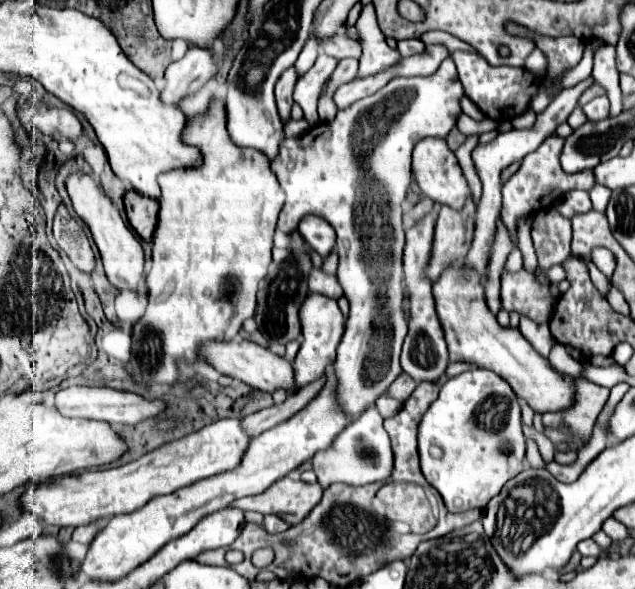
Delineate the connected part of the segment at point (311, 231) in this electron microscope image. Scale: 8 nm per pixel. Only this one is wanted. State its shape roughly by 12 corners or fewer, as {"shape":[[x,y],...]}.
{"shape":[[314,215],[300,221],[304,241],[322,257],[334,247],[334,229]]}

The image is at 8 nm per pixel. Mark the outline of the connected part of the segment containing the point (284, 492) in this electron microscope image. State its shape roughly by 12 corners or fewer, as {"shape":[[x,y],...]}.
{"shape":[[282,477],[228,507],[302,523],[318,505],[318,483]]}

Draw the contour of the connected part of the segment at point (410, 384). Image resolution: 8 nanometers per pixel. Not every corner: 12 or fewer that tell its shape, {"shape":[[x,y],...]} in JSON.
{"shape":[[405,372],[388,389],[388,395],[406,401],[417,387]]}

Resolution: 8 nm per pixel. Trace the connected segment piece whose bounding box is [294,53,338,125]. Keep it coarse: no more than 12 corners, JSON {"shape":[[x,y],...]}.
{"shape":[[318,55],[298,77],[294,101],[310,125],[318,123],[316,103],[322,83],[336,69],[334,59]]}

